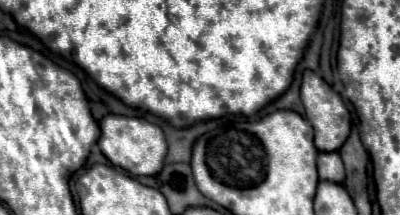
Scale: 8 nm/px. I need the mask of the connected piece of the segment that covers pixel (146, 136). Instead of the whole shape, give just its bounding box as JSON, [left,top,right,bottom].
[98,114,166,176]

